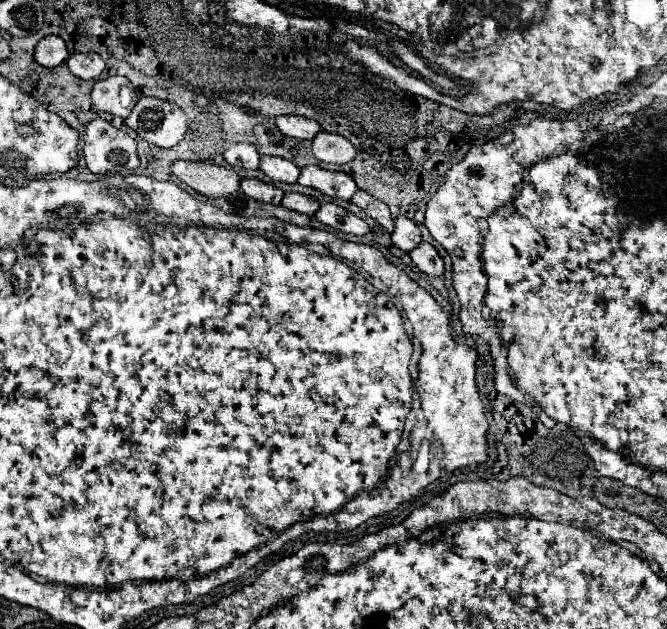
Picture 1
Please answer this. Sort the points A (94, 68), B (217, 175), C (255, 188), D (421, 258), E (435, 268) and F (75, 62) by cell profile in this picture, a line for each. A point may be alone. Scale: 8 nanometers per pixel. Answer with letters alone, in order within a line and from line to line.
A F
B
C
D E

